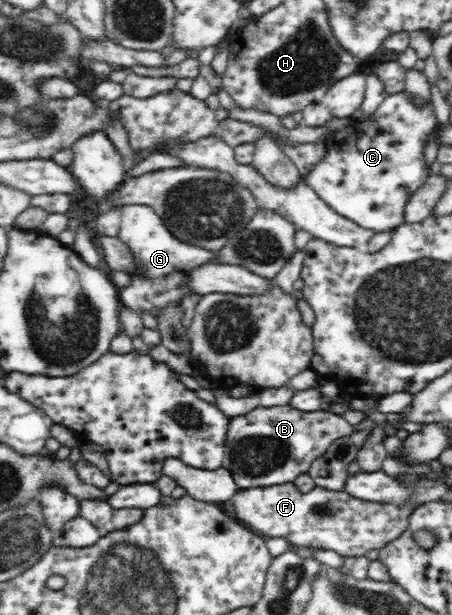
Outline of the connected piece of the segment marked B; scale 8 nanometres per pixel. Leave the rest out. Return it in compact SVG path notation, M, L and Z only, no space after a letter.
M288 405L284 406L256 406L244 415L233 416L229 420L228 432L225 435L226 449L223 467L232 473L233 479L240 490L254 486L276 486L294 482L300 474L308 473L312 461L320 458L337 438L354 434L354 427L342 415L323 410L302 412Z

